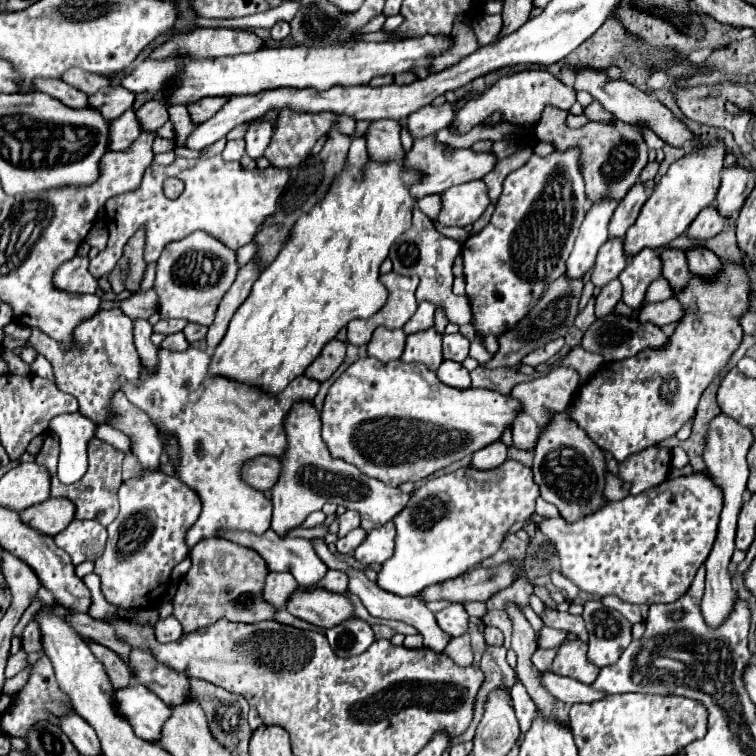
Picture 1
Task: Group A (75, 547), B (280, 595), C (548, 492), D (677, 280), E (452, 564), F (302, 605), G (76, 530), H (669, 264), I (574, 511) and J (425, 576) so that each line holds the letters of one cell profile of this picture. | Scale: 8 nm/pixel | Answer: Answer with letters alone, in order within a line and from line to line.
A G
B
C I
D H
E J
F

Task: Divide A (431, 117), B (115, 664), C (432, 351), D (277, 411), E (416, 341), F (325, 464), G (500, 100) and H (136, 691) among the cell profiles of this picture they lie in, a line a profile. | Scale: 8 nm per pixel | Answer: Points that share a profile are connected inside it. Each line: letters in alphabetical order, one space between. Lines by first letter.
A
B
C E
D
F
G
H

